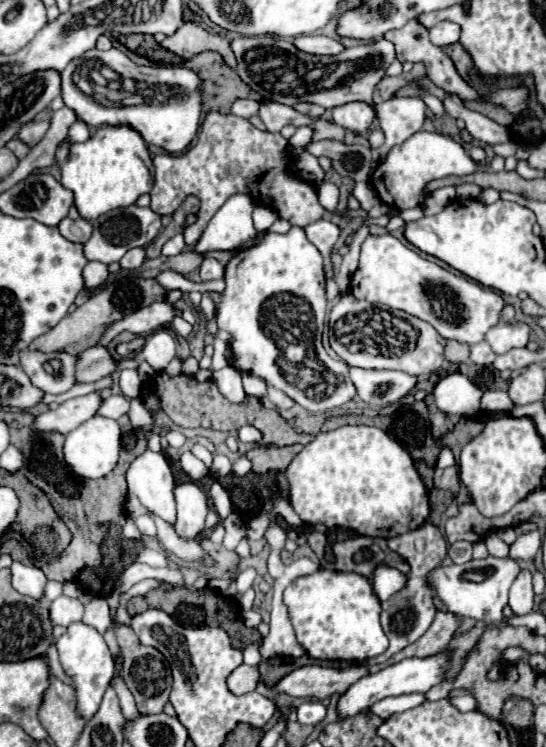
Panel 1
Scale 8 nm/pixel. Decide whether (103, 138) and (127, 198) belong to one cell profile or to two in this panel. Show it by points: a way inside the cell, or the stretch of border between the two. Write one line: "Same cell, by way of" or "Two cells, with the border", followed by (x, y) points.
Same cell, by way of (108, 164), (127, 178)

